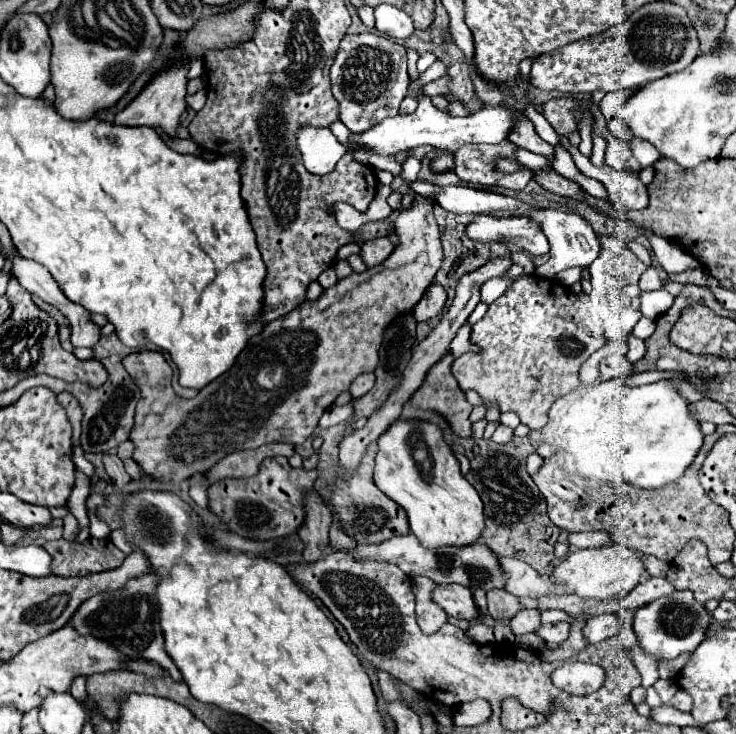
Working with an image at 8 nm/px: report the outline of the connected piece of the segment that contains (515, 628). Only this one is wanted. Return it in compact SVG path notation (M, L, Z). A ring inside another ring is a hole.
M521 610L511 622L509 622L509 628L515 636L523 636L523 634L529 634L533 632L537 626L541 624L539 620L539 612L537 610ZM535 614L535 618L533 618ZM533 618L533 620L531 620Z

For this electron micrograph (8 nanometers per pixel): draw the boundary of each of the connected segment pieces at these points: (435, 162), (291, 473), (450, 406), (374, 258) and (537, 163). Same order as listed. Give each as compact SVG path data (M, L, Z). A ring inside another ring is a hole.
M439 150L439 154L431 158L433 172L449 172L453 168L455 168L455 160L453 160L453 152L449 150Z
M283 456L265 458L261 462L255 478L215 482L209 486L209 508L223 522L227 522L229 532L235 532L249 540L273 540L293 534L303 522L303 494L313 490L317 480L317 470L305 472L303 468L291 468Z
M447 352L439 362L435 362L429 368L423 384L409 398L409 404L441 414L457 436L467 438L471 436L471 404L467 402L465 394L459 390L455 376L451 374L453 360L453 354Z
M375 238L375 240L363 242L363 246L361 246L361 258L371 268L371 266L377 266L383 260L387 260L387 256L393 250L395 250L395 244L389 238Z
M517 148L517 150L515 150L515 158L517 158L523 166L533 168L533 170L539 170L539 168L547 168L547 166L549 166L549 162L547 162L545 158L539 158L537 154L531 154L531 152L523 150L523 148Z

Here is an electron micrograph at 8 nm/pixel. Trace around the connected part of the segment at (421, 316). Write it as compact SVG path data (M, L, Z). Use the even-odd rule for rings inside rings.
M433 282L433 284L425 290L425 294L423 294L423 298L417 302L417 306L413 308L415 320L417 320L417 322L425 322L425 320L437 316L437 314L443 310L445 300L447 300L445 288L439 286L437 282Z

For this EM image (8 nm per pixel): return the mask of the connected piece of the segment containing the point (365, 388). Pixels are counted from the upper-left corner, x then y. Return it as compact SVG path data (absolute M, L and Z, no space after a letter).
M361 374L361 376L351 384L349 392L351 392L353 398L359 398L359 396L367 394L373 384L375 384L375 374Z

